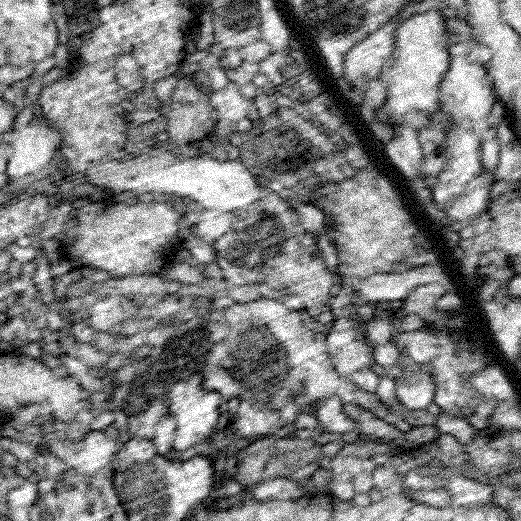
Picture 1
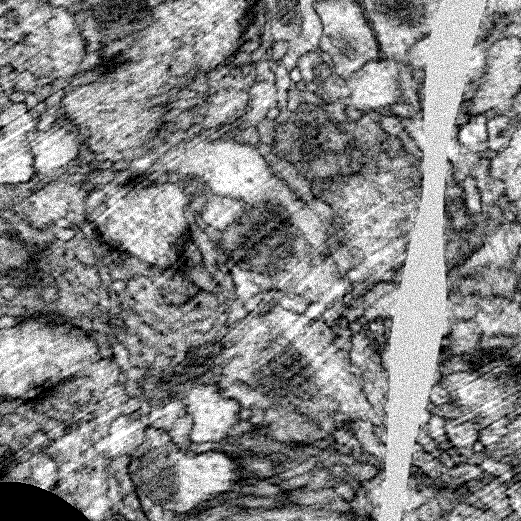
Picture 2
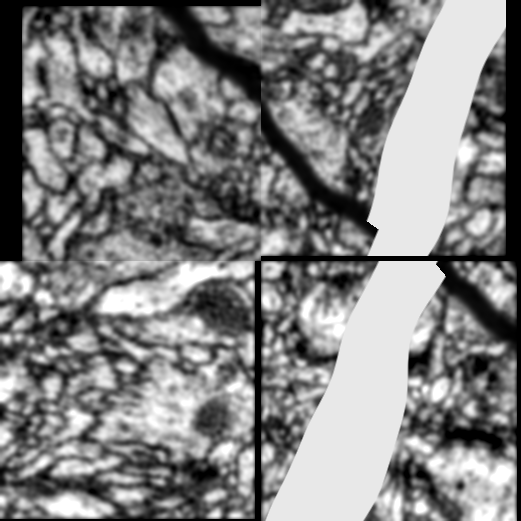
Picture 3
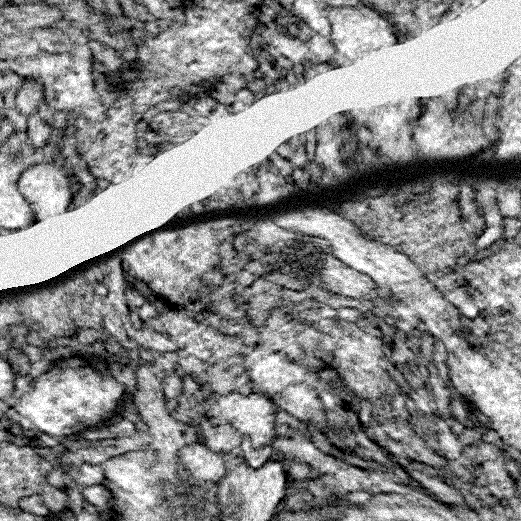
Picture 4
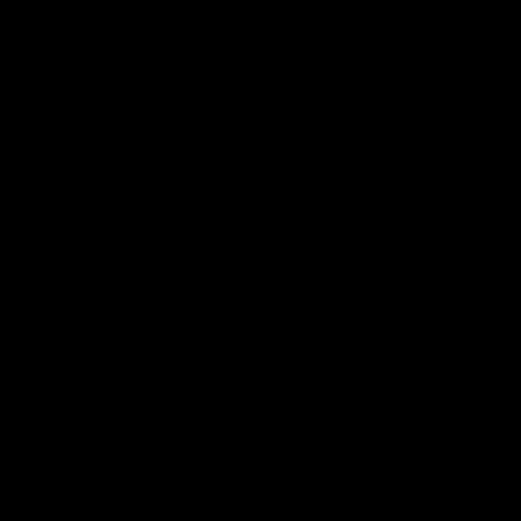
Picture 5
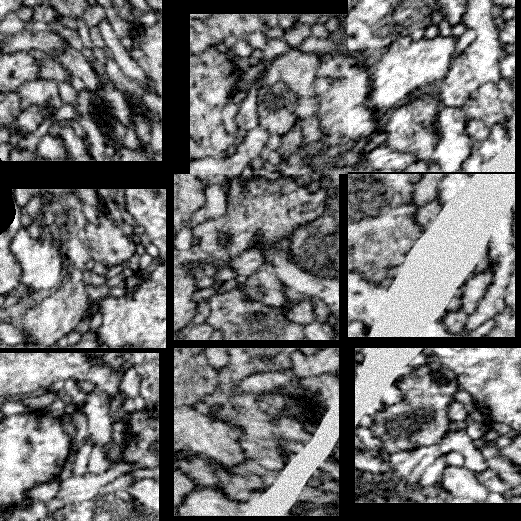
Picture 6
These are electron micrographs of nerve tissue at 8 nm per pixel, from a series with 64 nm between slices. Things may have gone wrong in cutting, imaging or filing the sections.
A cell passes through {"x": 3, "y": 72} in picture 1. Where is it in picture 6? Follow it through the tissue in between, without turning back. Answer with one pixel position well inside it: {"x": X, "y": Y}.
{"x": 0, "y": 135}

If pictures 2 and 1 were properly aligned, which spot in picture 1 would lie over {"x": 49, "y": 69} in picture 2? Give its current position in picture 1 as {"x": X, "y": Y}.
{"x": 28, "y": 61}

